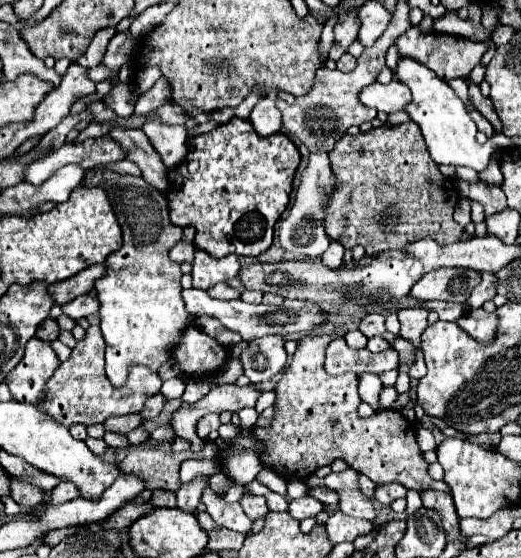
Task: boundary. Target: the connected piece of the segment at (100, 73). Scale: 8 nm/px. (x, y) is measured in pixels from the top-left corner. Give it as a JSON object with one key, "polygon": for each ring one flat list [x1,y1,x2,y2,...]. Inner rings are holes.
{"polygon":[[98,65,94,69,88,69,88,75,90,75,90,79,94,83,98,83,98,81,104,81,104,79,112,79,116,73,112,73,110,69,106,69,104,65]]}

